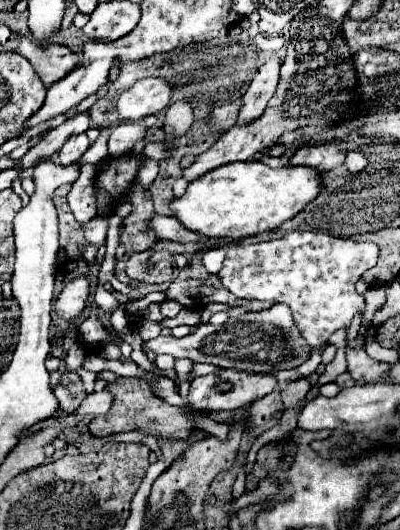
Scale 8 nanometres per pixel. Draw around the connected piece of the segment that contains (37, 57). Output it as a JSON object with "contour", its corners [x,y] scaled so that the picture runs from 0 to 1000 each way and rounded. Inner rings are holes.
{"contour":[[[50,70],[45,100],[60,104],[80,119],[80,126],[90,130],[90,138],[100,142],[100,149],[115,164],[150,153],[160,142],[170,142],[175,134],[185,134],[195,126],[195,104],[180,100],[160,85],[105,89],[85,74]]]}

